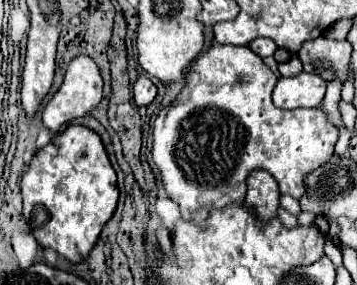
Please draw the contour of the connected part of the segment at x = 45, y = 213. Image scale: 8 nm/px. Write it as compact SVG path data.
M69 125L63 133L57 133L51 143L57 149L49 149L49 145L39 149L21 179L23 217L41 247L51 247L71 263L81 263L87 259L103 225L117 207L117 175L109 163L103 141L89 127Z

